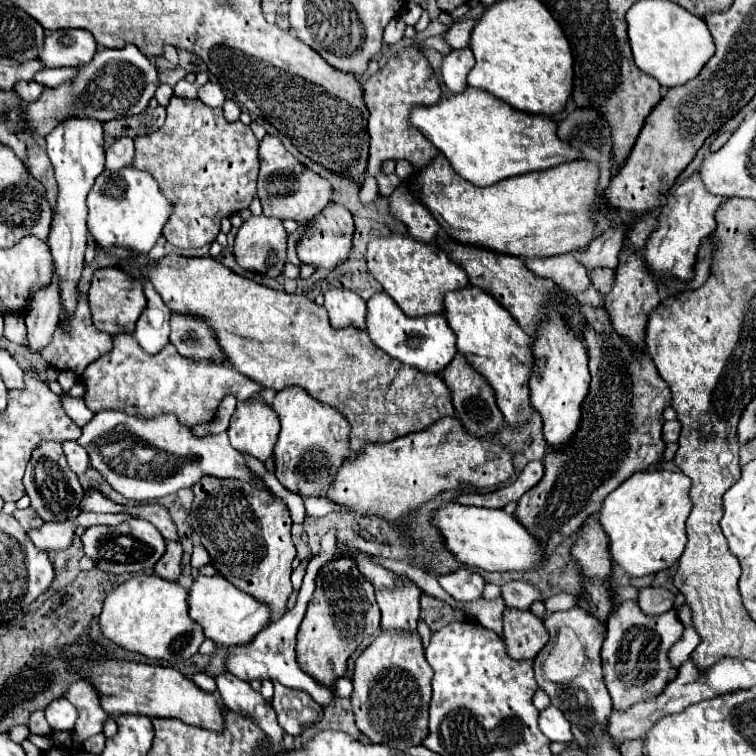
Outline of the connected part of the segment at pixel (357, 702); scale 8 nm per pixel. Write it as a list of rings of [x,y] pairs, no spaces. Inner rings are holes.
[[[382,631],[356,659],[352,707],[356,727],[372,741],[394,749],[422,745],[428,735],[428,705],[432,699],[432,667],[424,657],[418,633]]]

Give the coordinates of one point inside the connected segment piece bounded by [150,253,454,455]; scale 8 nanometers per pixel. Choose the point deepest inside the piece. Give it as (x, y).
(277, 339)

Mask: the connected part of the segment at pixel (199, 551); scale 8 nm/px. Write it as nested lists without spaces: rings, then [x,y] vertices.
[[[196,545],[194,547],[194,553],[192,553],[192,567],[200,569],[202,565],[210,563],[210,557],[208,557],[208,551],[204,549],[204,545]]]

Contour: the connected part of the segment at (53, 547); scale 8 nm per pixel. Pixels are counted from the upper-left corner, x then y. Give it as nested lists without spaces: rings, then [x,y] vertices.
[[[80,512],[74,517],[68,517],[62,523],[54,523],[48,521],[42,527],[28,531],[30,539],[34,541],[34,545],[46,553],[56,553],[56,551],[65,550],[70,547],[72,537],[76,535],[76,531],[86,529],[92,525],[106,524],[116,526],[131,518],[130,515],[119,514],[103,514],[92,512]]]

